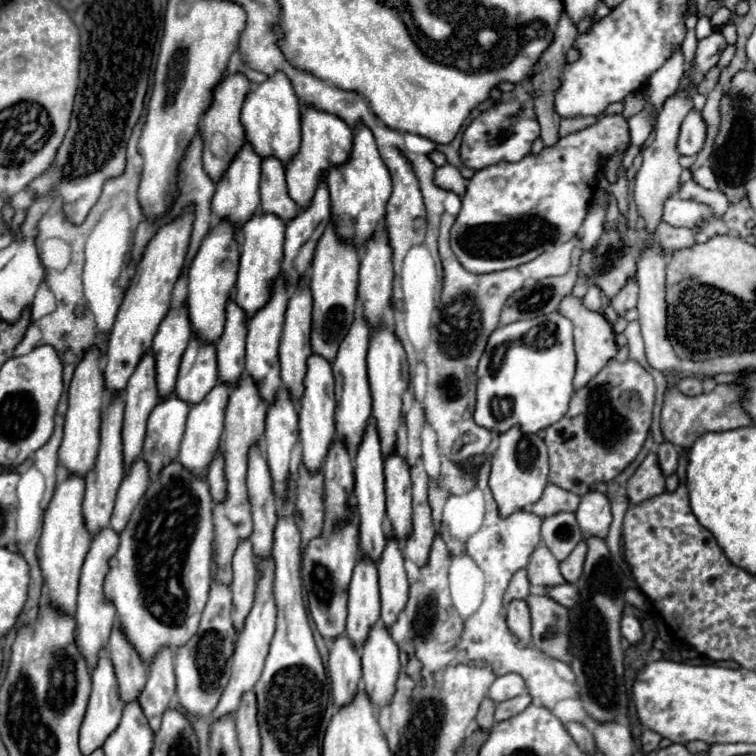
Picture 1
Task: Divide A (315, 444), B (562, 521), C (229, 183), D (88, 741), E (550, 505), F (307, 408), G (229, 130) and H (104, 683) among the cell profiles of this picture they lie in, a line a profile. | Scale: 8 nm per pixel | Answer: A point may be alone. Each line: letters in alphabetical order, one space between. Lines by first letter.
A F
B
C
D H
E
G

